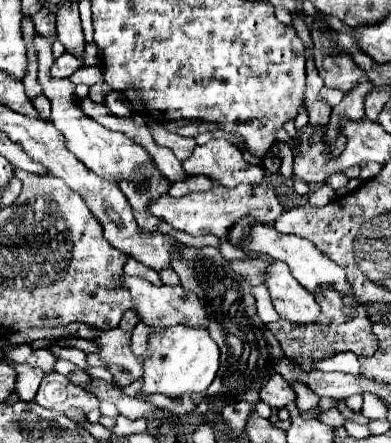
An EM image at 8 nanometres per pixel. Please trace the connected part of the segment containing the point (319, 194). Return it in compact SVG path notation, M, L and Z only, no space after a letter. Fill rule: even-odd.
M323 184L322 187L311 193L313 194L309 197L309 203L315 207L325 206L336 197L335 191L327 184Z

